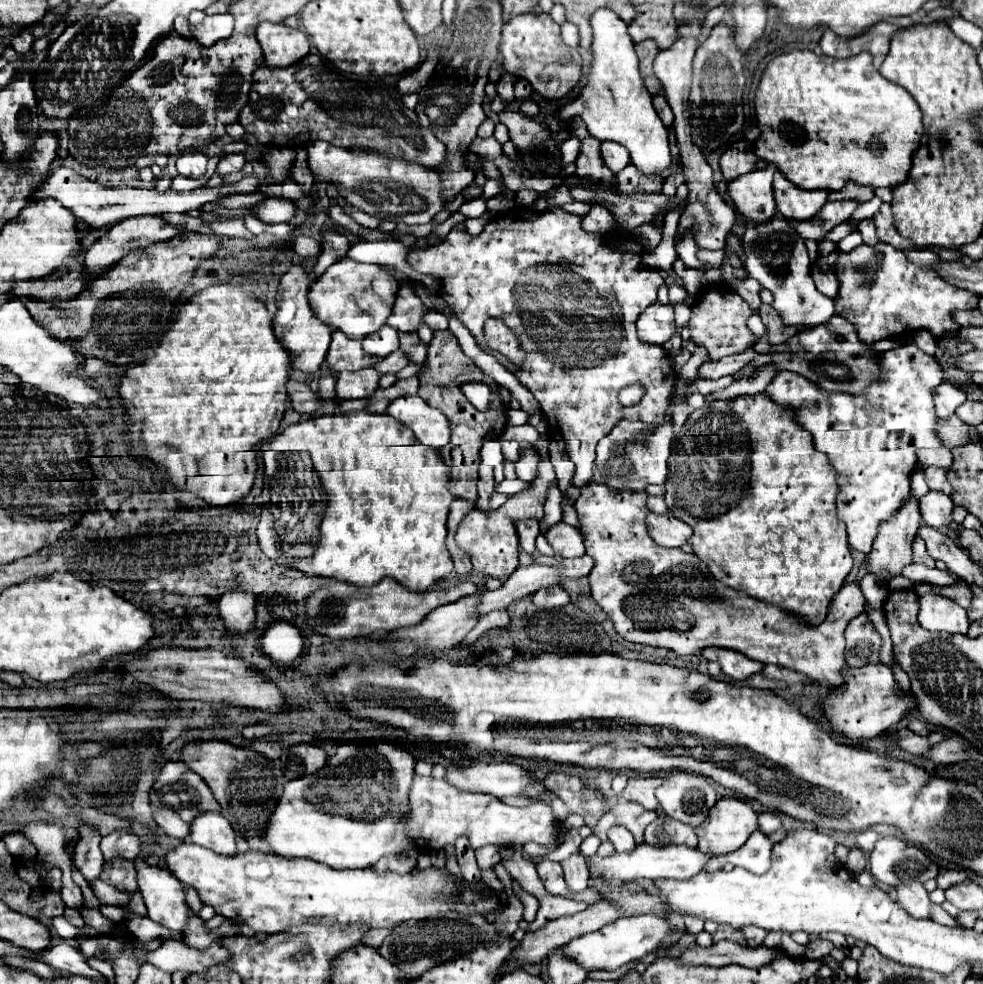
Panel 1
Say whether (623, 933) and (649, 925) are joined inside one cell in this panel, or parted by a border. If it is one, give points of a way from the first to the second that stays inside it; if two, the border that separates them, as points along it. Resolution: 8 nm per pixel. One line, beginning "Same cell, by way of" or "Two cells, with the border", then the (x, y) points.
Same cell, by way of (636, 925)

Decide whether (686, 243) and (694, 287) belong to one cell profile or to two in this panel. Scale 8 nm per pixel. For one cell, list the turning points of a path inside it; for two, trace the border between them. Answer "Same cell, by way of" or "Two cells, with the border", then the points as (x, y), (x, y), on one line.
Two cells, with the border (678, 259), (680, 259), (680, 261), (683, 261), (684, 265), (687, 266), (687, 268), (698, 269)

